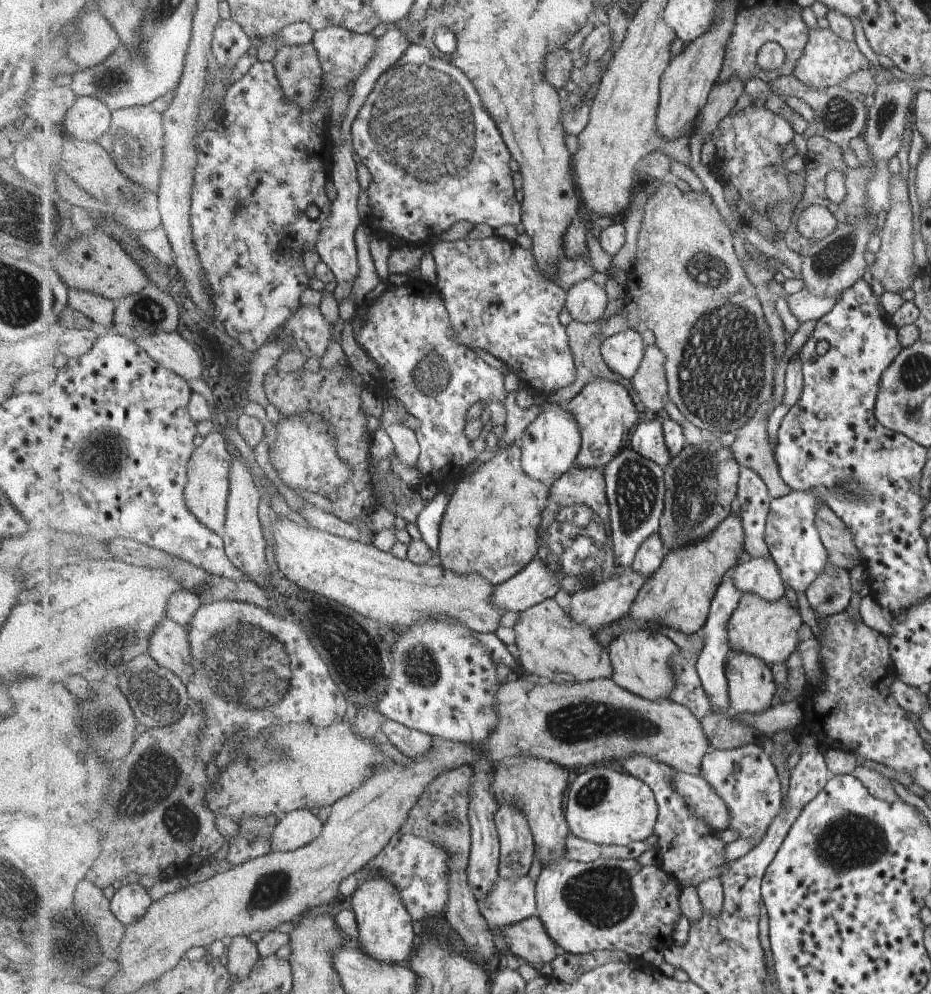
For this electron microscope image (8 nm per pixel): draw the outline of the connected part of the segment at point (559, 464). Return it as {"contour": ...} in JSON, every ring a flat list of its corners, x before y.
{"contour":[[543,403,533,414,532,422,522,436,524,469,549,487,577,464,583,444,583,432,575,413,561,403]]}

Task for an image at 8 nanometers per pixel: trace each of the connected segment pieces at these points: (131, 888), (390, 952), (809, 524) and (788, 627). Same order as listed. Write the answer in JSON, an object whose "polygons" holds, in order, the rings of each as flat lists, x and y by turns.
{"polygons":[[[139,883,121,886,110,901,114,915,124,924,137,922,152,906,153,900]],[[374,877,360,885,351,897,360,928,362,951,386,963,407,963,413,952,416,925,396,884,385,877]],[[791,491,784,497,772,500,765,540,771,557,780,568,784,583,797,592,805,592,830,562,828,550,816,523,817,509,821,503,825,503,825,500,815,491]],[[745,593,729,623,730,645,733,651,749,653,771,667,772,664,785,662,798,650,801,626,801,614,798,608,789,602,787,596,770,601,753,593]]]}

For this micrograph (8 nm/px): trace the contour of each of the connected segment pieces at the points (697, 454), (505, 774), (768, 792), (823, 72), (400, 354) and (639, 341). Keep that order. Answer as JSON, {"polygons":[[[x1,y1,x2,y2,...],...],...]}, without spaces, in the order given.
{"polygons":[[[704,440,698,445,687,443,686,447,677,456,671,458,670,463,665,467,666,505,664,506,664,514,659,520,659,533,669,550,697,544,698,541,715,531,721,522,732,514,731,504,738,496,740,467,731,446,725,447,718,440]],[[506,758,493,770,495,799,503,803,515,803,526,815,536,842,536,854,545,868,552,860,565,857,570,826,563,812,563,796,569,786,569,770,543,759]],[[751,742,735,749,710,750,704,756,701,776,716,788,716,792,728,804,732,814,729,828,739,832,737,839,752,841,752,849,760,845,784,808,779,774,775,770,775,763,761,744]],[[831,26,817,27,810,28,808,43,805,45,803,55,796,62,794,75,811,88,825,90,841,84,849,76,869,71,870,67,869,60,857,48,857,42,839,36]],[[423,280,409,281,383,292,366,312,365,324,355,340,379,368,380,377,391,390,392,397,420,421,419,429,415,430,420,442,420,457,416,466,424,480,430,476,438,481,442,480,439,470,446,470,445,466,451,466,451,470,459,474,463,466,477,458,478,454,471,448,471,442,465,436,467,412,473,404,481,400,485,401,484,410,503,404,507,398,505,378,497,368,489,366,475,351,463,347,458,341,448,308,436,285,431,286]],[[637,329,611,335,602,344,606,363,619,376,633,378,644,359,648,344]]]}

